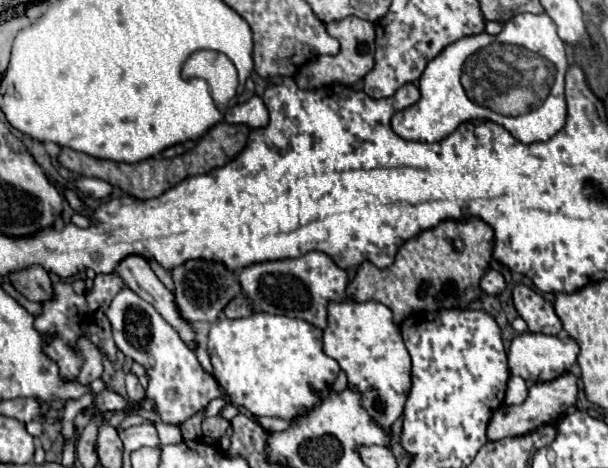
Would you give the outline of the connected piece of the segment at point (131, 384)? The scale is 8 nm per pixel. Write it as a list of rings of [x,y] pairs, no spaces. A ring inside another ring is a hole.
[[[134,373],[126,375],[126,389],[128,389],[128,397],[132,401],[140,401],[144,397],[144,387],[140,385],[140,381],[138,381],[138,377]]]

